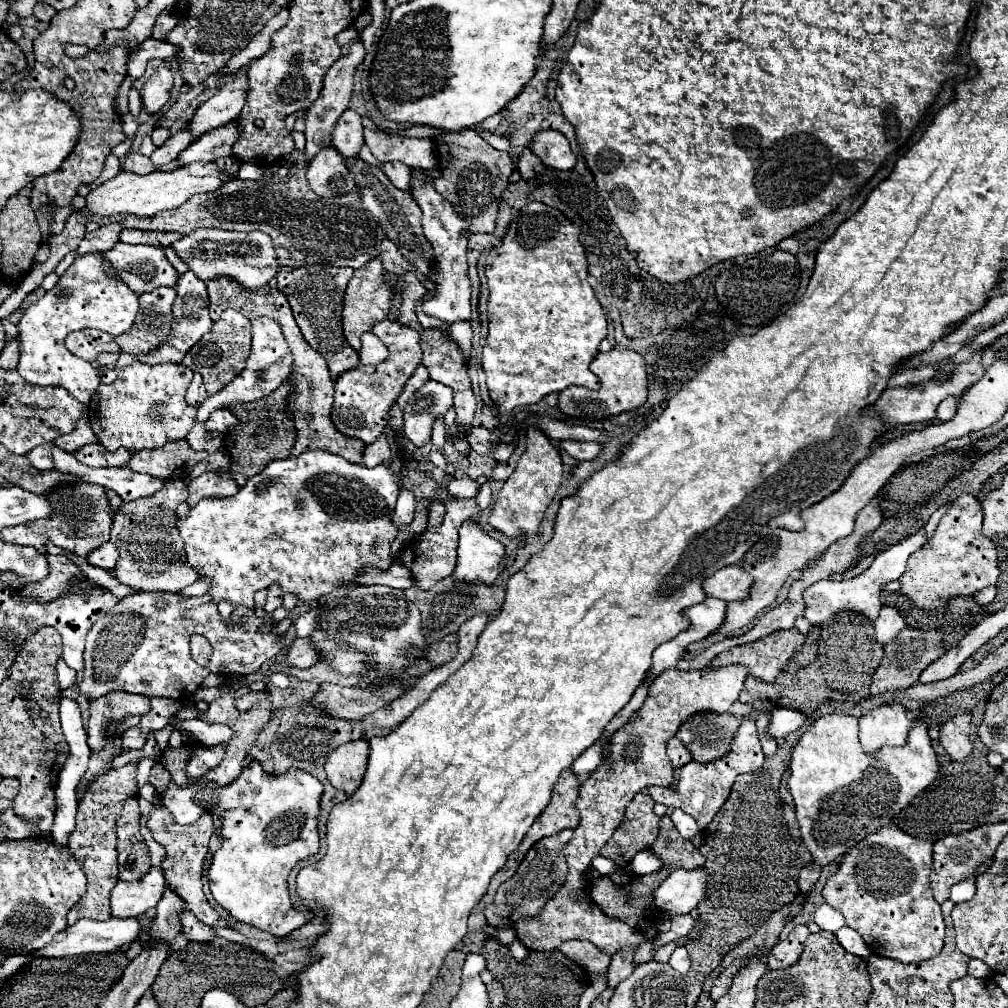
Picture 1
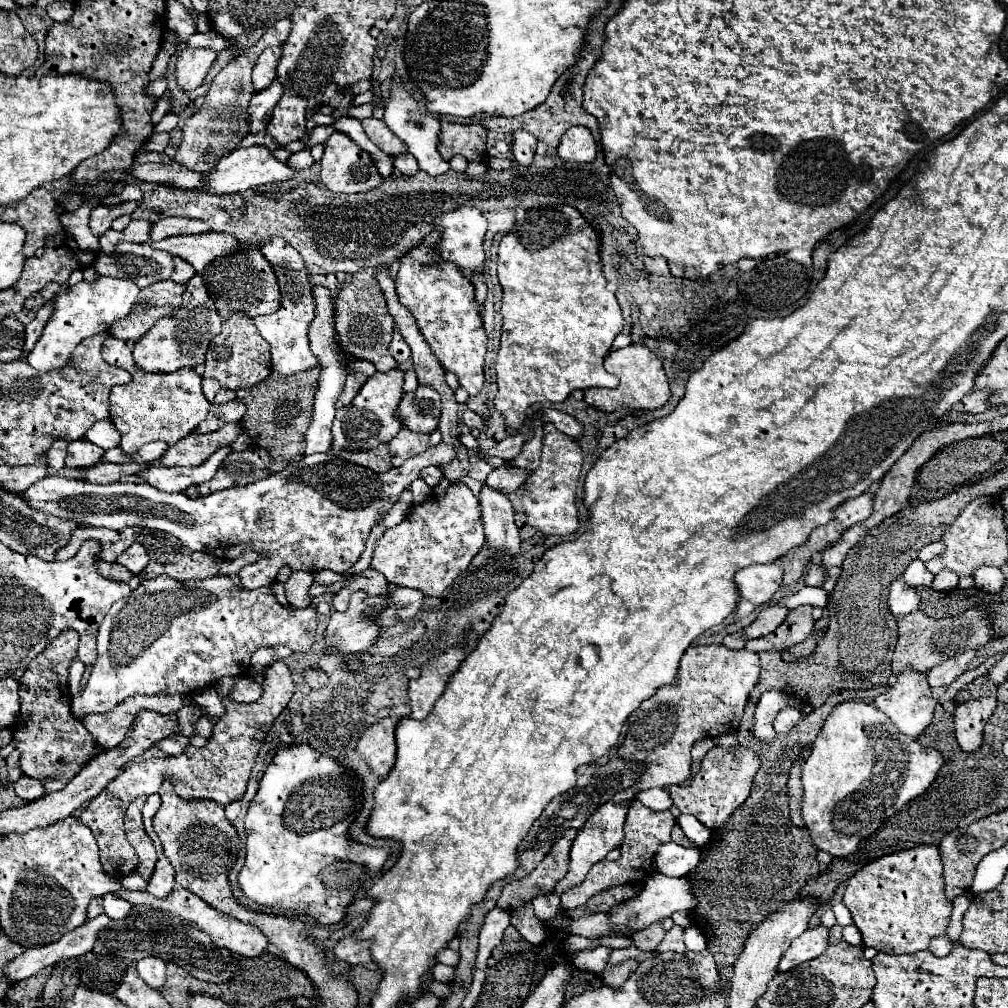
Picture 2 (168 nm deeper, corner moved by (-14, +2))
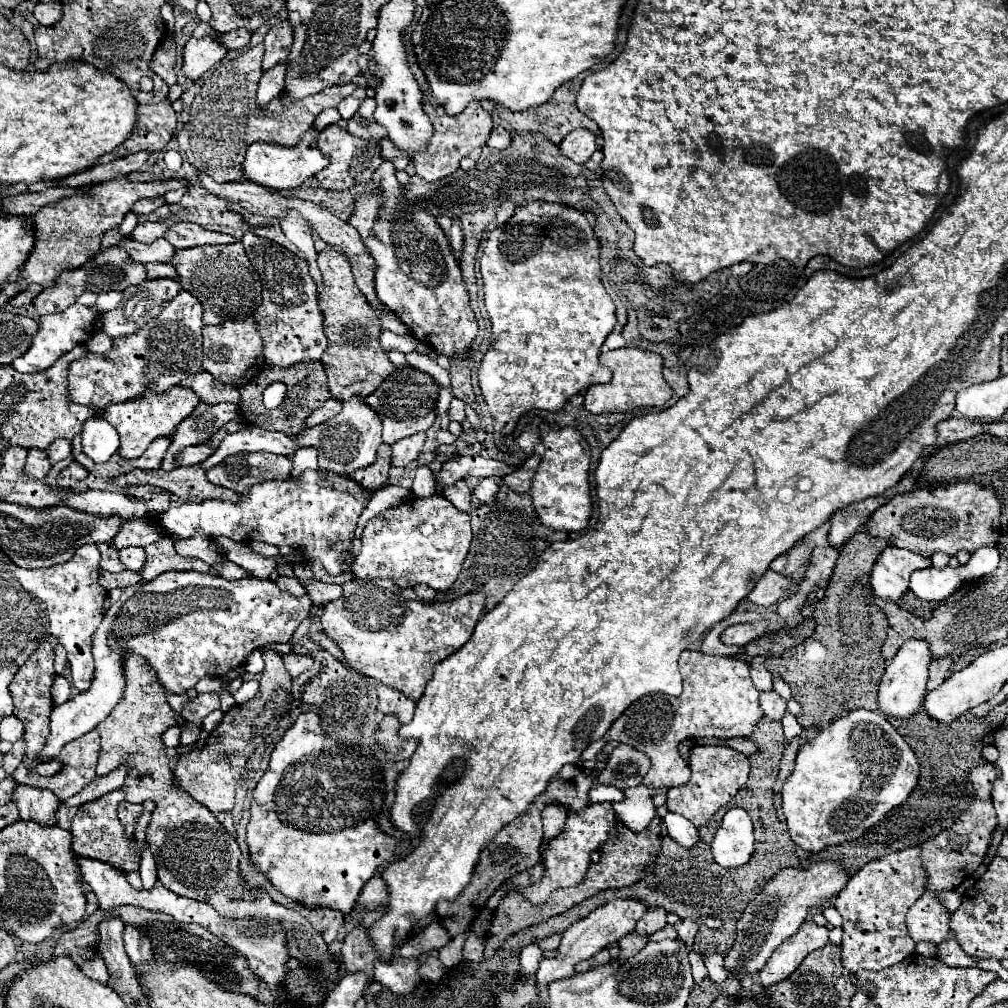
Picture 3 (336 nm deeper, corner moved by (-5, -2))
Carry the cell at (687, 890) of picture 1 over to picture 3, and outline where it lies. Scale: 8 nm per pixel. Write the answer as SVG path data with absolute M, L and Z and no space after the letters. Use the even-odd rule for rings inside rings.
M615 899L609 901L601 907L597 907L595 911L591 911L585 919L577 921L573 927L567 929L567 933L561 939L559 945L559 955L555 959L543 959L541 967L537 971L537 995L543 1003L549 1003L549 983L557 981L557 979L567 979L575 975L575 965L583 959L589 959L591 955L599 953L601 949L605 949L607 945L617 943L621 937L629 935L635 931L635 923L649 911L649 905L645 905L643 901L635 901L635 899Z

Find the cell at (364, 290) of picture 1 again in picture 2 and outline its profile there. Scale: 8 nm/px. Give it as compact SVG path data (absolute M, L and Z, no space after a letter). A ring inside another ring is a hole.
M360 269L352 273L346 281L340 285L340 293L334 301L336 305L336 333L338 341L346 353L348 359L364 359L376 365L376 371L388 371L400 367L400 363L390 355L388 347L394 333L394 321L386 309L384 293L378 287L378 281L374 277L378 269Z

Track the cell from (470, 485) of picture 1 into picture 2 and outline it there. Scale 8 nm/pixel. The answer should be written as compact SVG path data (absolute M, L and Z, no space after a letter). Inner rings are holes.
M498 467L498 469L494 469L488 475L486 485L496 487L500 491L506 491L510 495L510 493L514 493L518 487L522 487L526 483L526 479L530 477L530 473L532 471L516 469L516 467Z

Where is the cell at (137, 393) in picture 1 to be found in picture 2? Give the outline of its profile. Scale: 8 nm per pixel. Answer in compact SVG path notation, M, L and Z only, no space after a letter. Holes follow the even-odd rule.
M108 337L102 349L102 359L132 373L132 381L128 385L114 385L110 393L110 421L122 435L120 447L130 455L150 441L164 441L168 445L174 445L176 441L192 433L200 425L200 421L206 419L210 407L200 387L202 377L194 369L180 369L160 375L138 371L136 363L132 361L132 347L134 343Z

